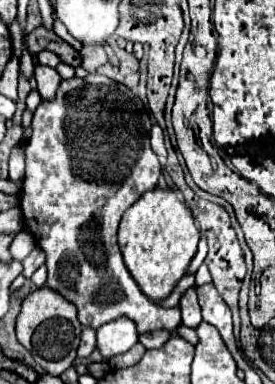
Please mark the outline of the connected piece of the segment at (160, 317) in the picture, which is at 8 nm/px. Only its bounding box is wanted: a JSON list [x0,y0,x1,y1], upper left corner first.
[19,75,179,333]

